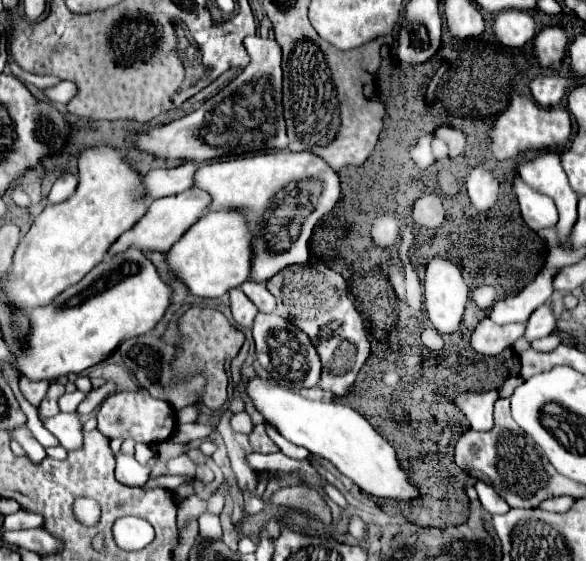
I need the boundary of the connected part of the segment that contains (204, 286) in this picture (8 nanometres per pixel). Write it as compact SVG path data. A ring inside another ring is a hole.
M216 211L204 215L180 241L172 245L166 257L170 271L178 275L198 297L222 297L230 289L240 287L252 273L252 259L252 231L240 211Z

